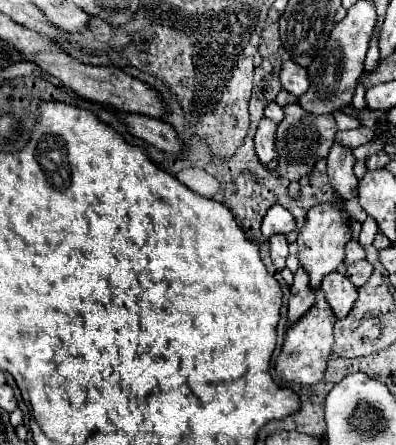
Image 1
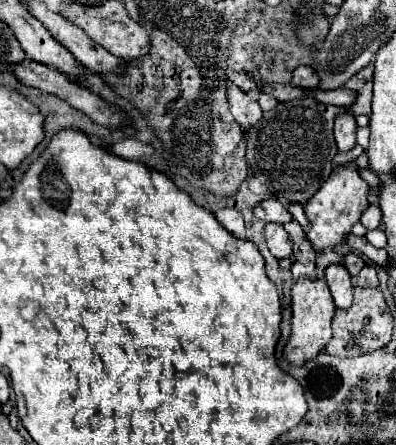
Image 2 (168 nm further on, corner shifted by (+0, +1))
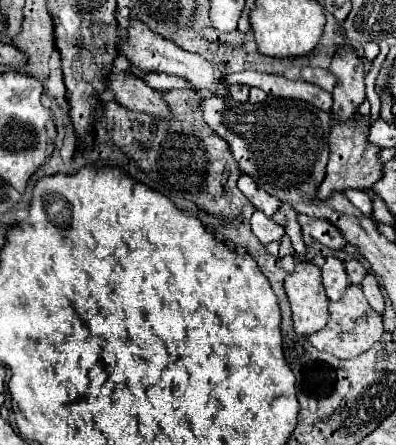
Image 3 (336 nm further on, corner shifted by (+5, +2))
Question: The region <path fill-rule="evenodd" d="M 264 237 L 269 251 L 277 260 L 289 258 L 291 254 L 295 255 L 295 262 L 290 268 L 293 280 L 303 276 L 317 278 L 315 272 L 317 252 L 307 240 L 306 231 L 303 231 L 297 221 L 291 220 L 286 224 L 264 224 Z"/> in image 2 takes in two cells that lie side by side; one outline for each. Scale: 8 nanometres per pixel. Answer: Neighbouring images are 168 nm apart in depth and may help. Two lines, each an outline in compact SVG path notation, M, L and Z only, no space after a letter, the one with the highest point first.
M295 220L283 224L283 227L292 236L292 254L295 255L295 262L292 263L290 270L293 280L303 276L316 279L315 256L317 252L307 240L306 231L303 231Z
M264 224L264 237L271 254L282 260L292 254L292 236L285 231L283 224Z

